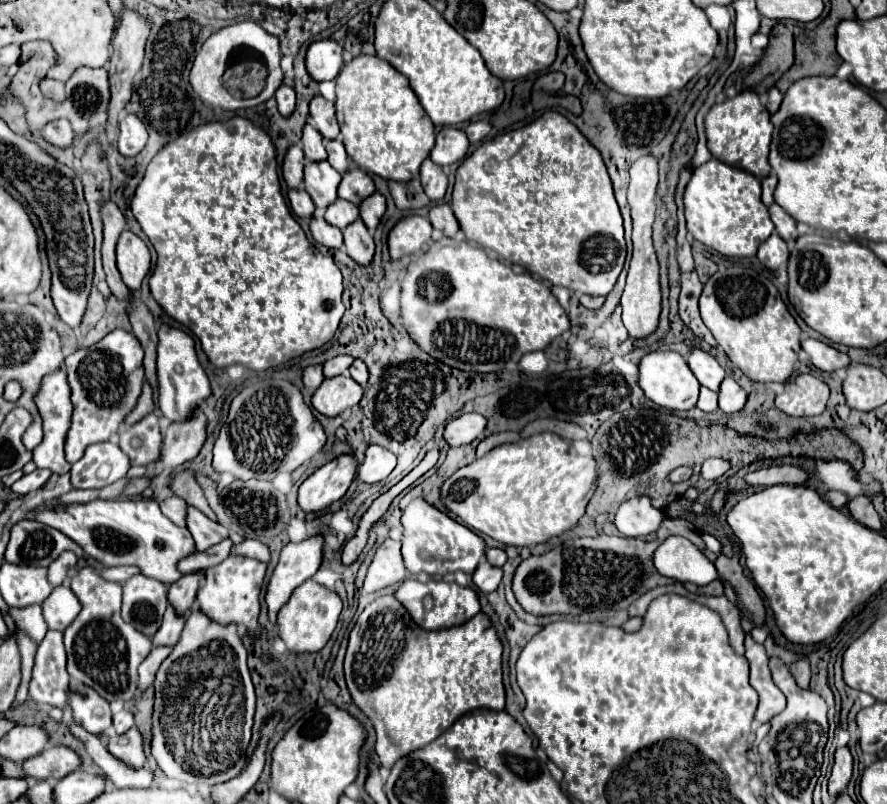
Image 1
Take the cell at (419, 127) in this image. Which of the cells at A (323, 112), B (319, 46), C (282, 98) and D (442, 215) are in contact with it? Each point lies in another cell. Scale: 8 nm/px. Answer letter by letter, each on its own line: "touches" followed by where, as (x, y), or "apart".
A: touches (336, 119)
B: touches (340, 69)
C: apart
D: apart

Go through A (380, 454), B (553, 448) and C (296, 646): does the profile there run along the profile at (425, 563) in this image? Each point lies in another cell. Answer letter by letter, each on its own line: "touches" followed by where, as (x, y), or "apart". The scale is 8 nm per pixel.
A: apart
B: touches (466, 525)
C: apart

